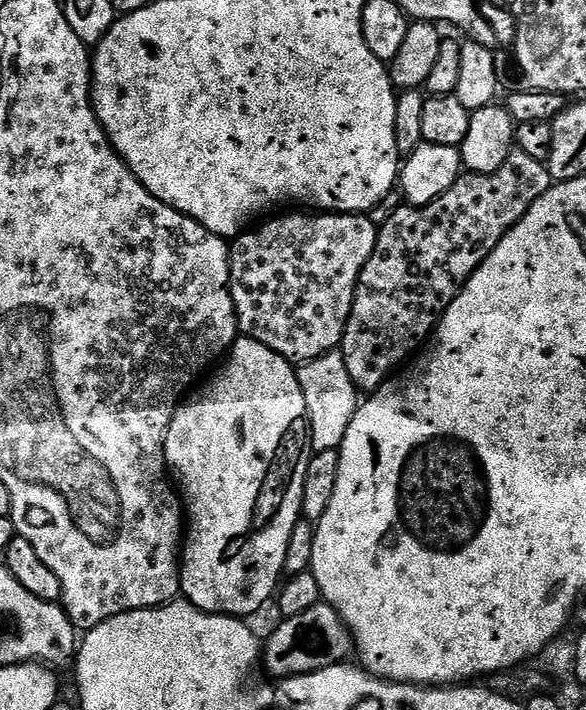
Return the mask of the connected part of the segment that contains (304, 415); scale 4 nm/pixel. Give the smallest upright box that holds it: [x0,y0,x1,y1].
[164,334,312,618]

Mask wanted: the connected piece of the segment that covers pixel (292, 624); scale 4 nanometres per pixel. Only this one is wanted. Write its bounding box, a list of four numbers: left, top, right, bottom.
[262,602,354,678]

